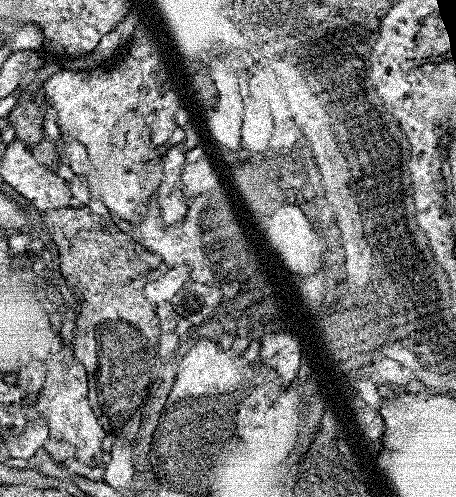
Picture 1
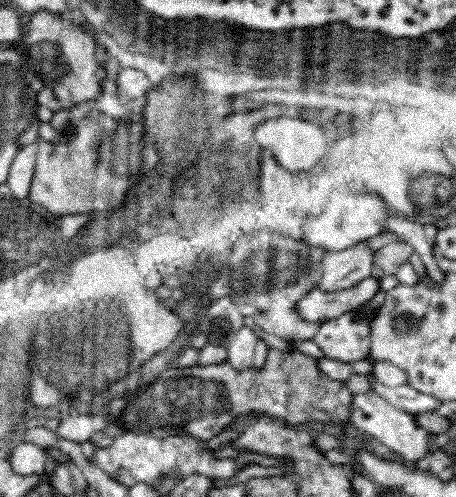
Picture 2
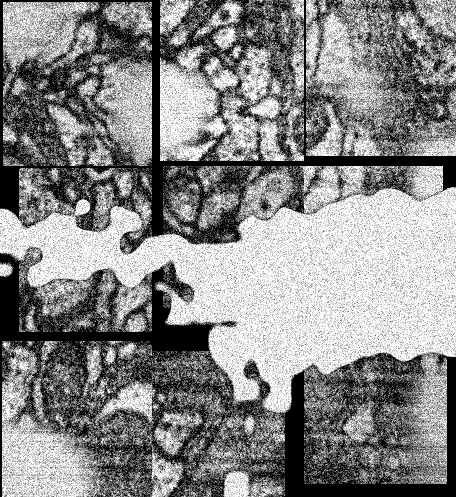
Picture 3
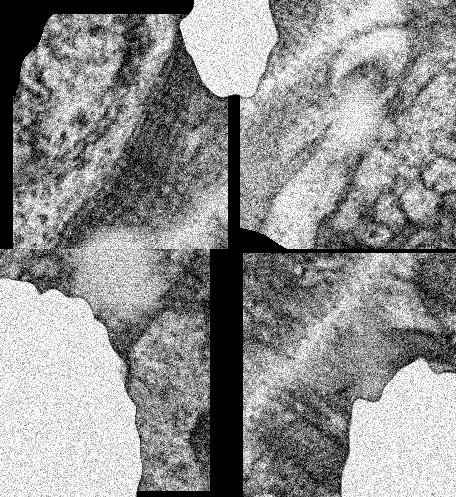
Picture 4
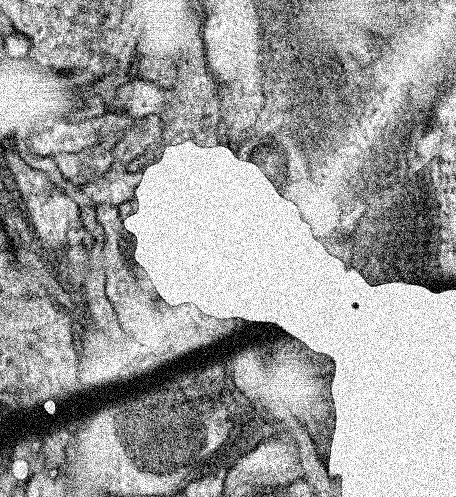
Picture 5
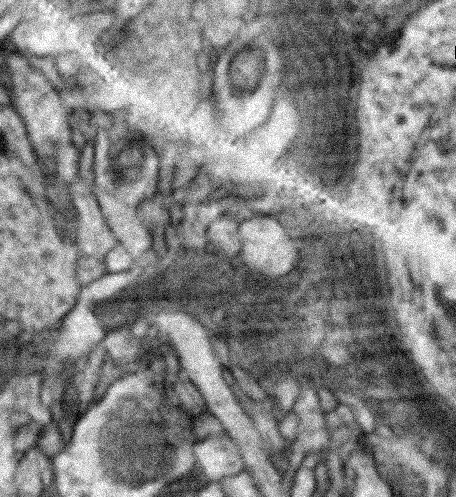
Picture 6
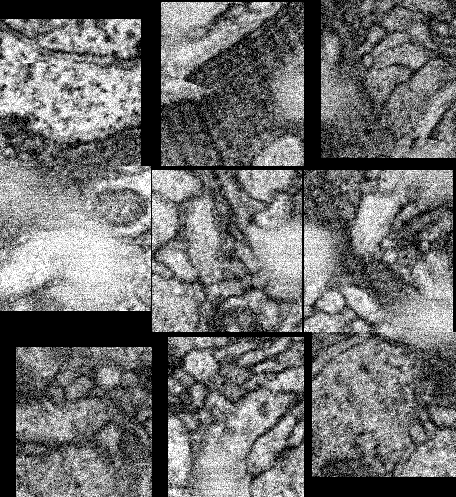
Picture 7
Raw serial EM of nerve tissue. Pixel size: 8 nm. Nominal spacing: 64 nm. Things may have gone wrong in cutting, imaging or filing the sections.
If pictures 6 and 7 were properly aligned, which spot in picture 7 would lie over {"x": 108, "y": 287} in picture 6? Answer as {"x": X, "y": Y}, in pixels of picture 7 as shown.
{"x": 360, "y": 299}

